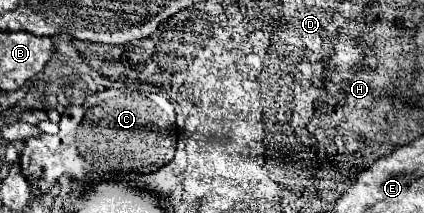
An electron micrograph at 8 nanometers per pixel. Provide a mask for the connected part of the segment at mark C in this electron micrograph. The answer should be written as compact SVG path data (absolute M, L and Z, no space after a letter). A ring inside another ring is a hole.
M116 87L102 89L96 95L90 95L80 107L70 105L64 109L58 137L46 133L30 137L24 143L24 151L20 155L20 169L28 183L40 193L48 193L62 175L82 179L88 171L126 171L124 165L130 163L138 165L138 171L142 173L156 171L166 165L176 153L178 137L174 121L174 105L164 95ZM82 115L86 115L90 131L86 131L86 137L76 137L78 123L84 123ZM74 123L76 135L72 135Z

